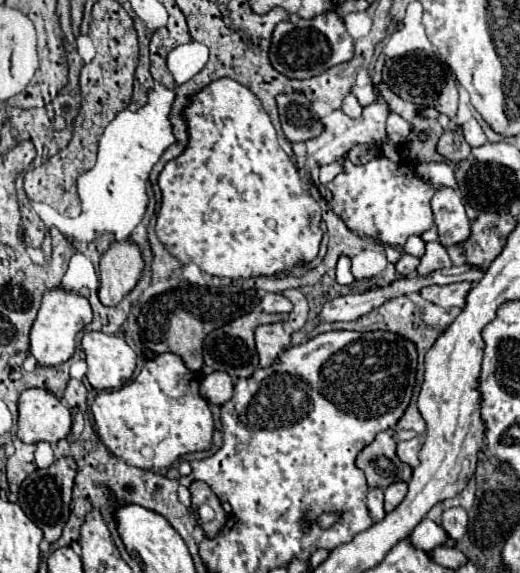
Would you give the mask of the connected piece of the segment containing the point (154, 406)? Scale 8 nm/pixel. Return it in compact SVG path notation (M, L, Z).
M171 352L147 360L131 384L99 394L91 412L97 434L109 452L137 468L159 472L181 456L207 450L211 444L213 416L207 400L199 394L199 374L187 370L181 358Z

